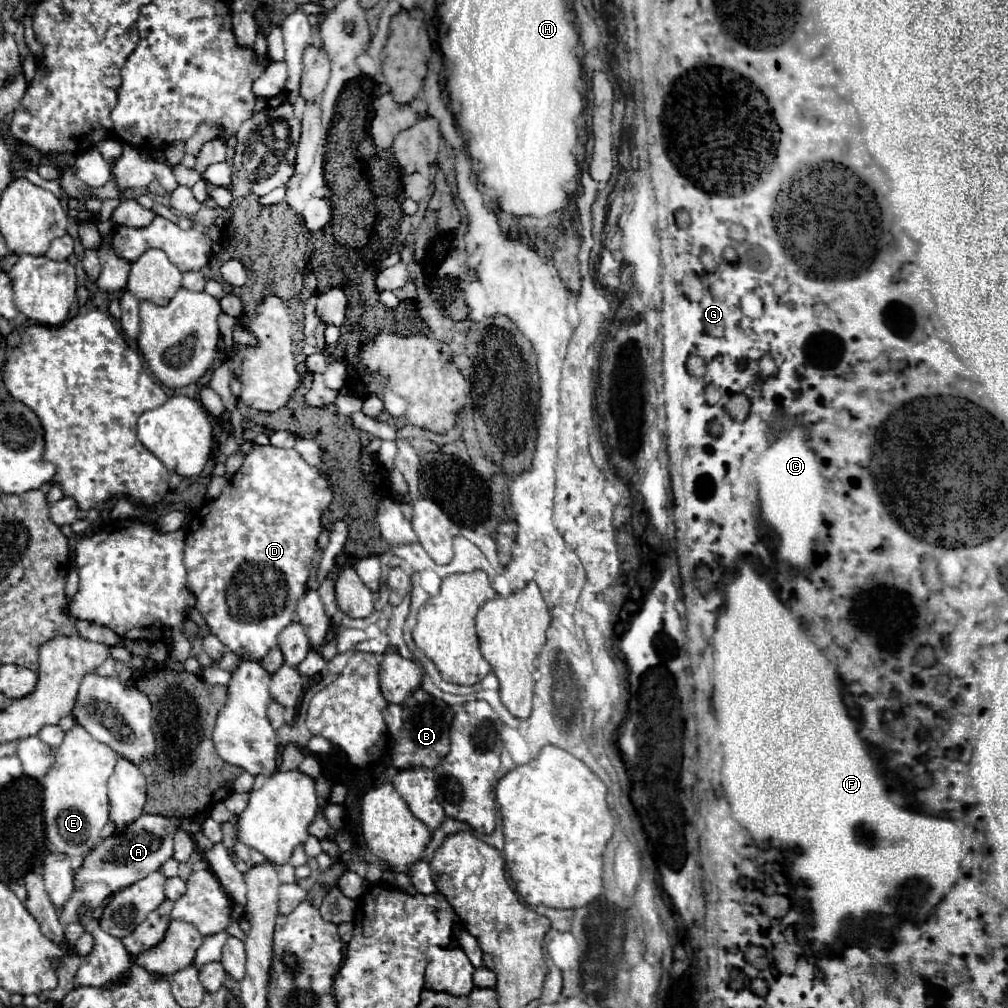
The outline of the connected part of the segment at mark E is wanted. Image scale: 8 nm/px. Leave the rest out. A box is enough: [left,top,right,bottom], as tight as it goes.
[42,725,118,859]

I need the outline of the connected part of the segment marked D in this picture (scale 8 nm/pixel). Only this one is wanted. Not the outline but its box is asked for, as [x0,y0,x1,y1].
[184,445,332,661]

